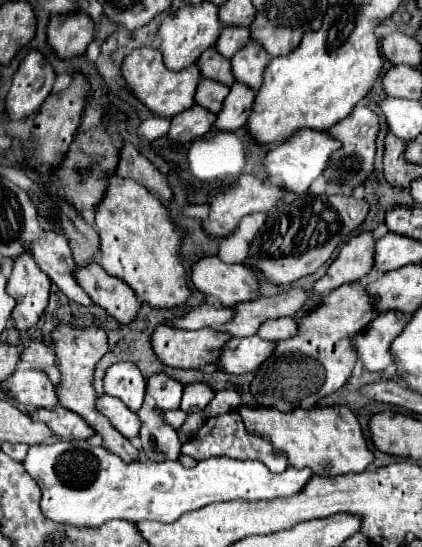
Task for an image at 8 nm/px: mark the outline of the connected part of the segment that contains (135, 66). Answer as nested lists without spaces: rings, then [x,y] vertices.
[[[140,47],[134,49],[122,63],[124,79],[128,81],[134,95],[156,115],[160,117],[174,117],[194,105],[194,93],[198,87],[198,81],[202,79],[198,65],[190,65],[182,71],[170,71],[166,69],[162,61],[162,53],[154,47]]]

